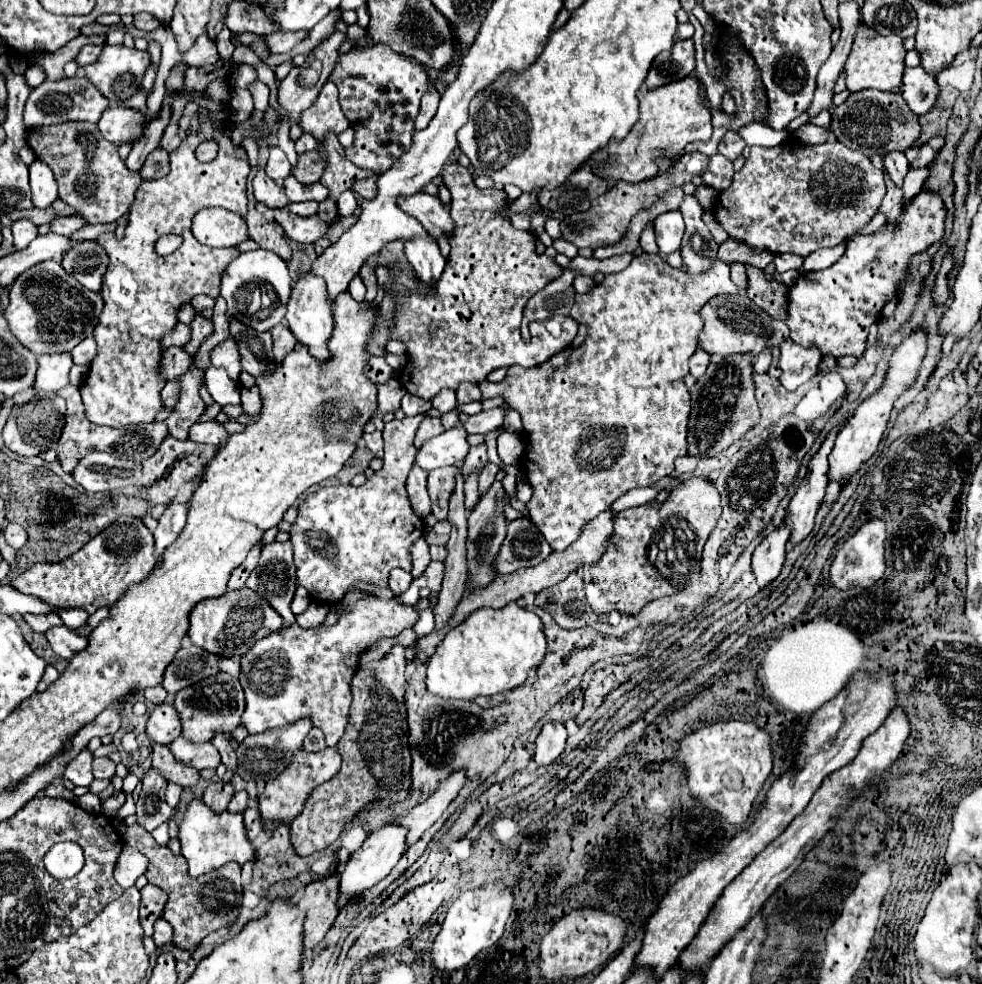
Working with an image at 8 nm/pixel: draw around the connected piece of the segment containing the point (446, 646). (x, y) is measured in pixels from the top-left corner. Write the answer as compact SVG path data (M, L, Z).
M517 603L501 609L479 609L451 629L427 661L427 689L445 699L473 701L477 695L507 693L527 679L527 671L541 665L545 635L541 619Z

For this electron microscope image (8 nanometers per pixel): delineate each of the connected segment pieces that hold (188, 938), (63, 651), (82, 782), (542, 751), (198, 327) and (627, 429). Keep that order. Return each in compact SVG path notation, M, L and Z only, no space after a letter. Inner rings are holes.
M141 825L127 827L125 843L139 849L147 859L147 873L145 877L149 883L163 889L169 899L163 909L163 919L173 927L173 943L179 949L191 949L201 943L209 933L225 927L231 923L231 917L239 915L241 907L241 867L231 863L223 865L223 869L215 869L215 873L207 873L203 877L191 877L187 873L187 859L183 855L173 855L169 847L157 845L151 833L147 833Z
M65 625L47 629L45 639L49 641L51 649L63 659L71 659L75 653L79 653L79 651L83 651L83 647L87 647L87 639L71 633L71 629L67 629Z
M83 749L65 769L63 777L67 777L73 785L77 787L87 787L91 781L93 781L93 773L91 773L91 761L93 761L93 755Z
M561 721L545 723L535 741L537 749L535 749L533 759L537 761L537 765L545 765L545 767L551 765L563 753L565 739L567 739L567 731Z
M195 313L195 319L191 321L189 327L191 327L191 339L183 349L191 357L195 357L197 351L199 351L199 345L203 343L203 339L213 333L213 323L211 323L211 319L205 319L201 313Z
M641 253L635 255L633 261L629 263L627 269L619 271L619 273L609 273L605 275L605 279L601 283L597 283L589 293L581 293L575 297L575 305L571 309L571 317L579 323L587 327L587 337L579 347L567 347L561 353L553 355L549 361L545 361L543 365L531 367L531 369L523 369L523 367L509 367L507 375L503 381L499 383L491 383L491 381L483 381L479 383L483 399L489 397L503 397L505 403L513 409L519 411L521 421L523 421L523 443L525 443L525 455L521 459L521 469L525 473L527 483L533 489L531 501L527 503L527 511L531 515L533 525L543 533L543 537L547 539L547 543L551 545L551 549L565 549L569 543L575 541L575 537L579 537L581 527L591 521L593 517L597 517L601 511L605 511L615 499L619 499L623 493L627 493L629 489L637 489L637 487L649 487L651 483L667 477L673 471L673 461L681 455L687 453L687 421L689 421L689 411L691 411L691 395L683 383L683 377L689 373L689 357L695 353L697 349L697 335L703 329L703 321L699 317L699 309L715 295L719 293L737 293L739 289L733 285L733 281L729 279L729 265L725 265L723 261L715 259L711 271L703 271L697 277L691 277L683 267L675 269L669 267L659 255L653 253Z

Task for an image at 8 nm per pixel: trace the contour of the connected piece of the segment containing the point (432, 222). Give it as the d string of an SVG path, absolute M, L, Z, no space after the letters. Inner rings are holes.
M423 191L415 197L403 197L399 205L403 205L403 209L407 209L407 213L411 213L411 217L415 217L433 237L439 239L443 233L451 237L455 225L437 195L429 195Z

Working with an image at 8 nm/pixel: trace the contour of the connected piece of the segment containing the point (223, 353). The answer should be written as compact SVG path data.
M231 337L225 339L223 343L215 345L215 347L209 351L209 359L211 359L211 365L213 365L213 367L223 367L233 381L239 379L241 361L239 361L237 345L235 345L235 341L231 341Z

